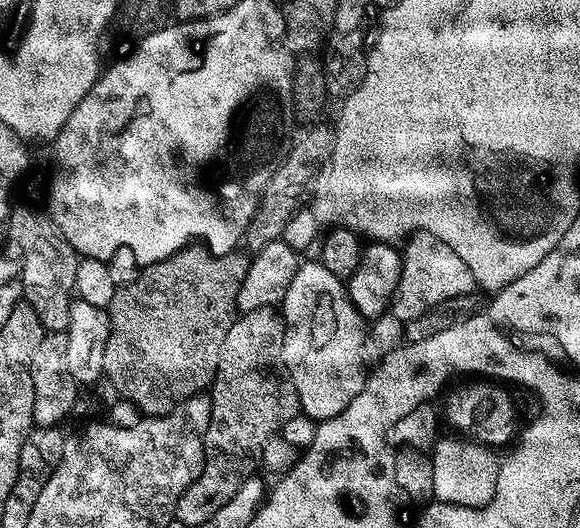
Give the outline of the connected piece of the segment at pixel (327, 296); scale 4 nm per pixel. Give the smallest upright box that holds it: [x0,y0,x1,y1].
[281,260,365,423]

